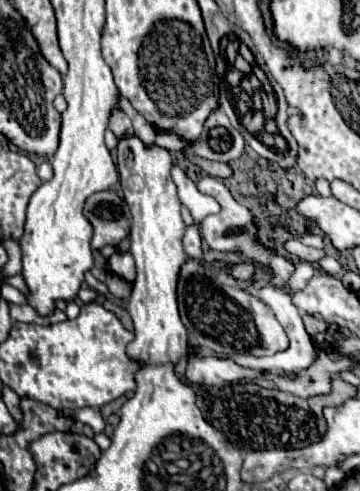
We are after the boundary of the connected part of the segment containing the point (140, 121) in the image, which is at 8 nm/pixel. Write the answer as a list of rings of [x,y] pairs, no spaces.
[[[120,96],[120,106],[124,108],[126,116],[132,120],[136,136],[144,142],[144,146],[152,146],[152,142],[156,138],[156,130],[152,130],[152,126],[148,126],[148,122],[144,122],[144,118],[140,118],[140,114],[136,114],[136,110],[132,110],[130,102],[126,98],[122,98],[122,96]]]

